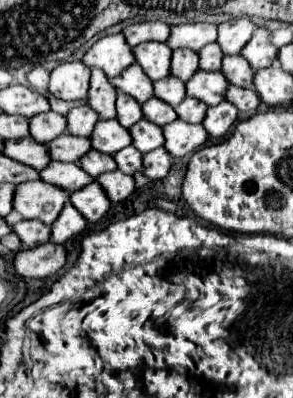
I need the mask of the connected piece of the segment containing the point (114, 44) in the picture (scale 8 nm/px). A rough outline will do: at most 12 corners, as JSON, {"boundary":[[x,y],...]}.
{"boundary":[[123,34],[97,40],[83,62],[115,78],[135,62]]}

